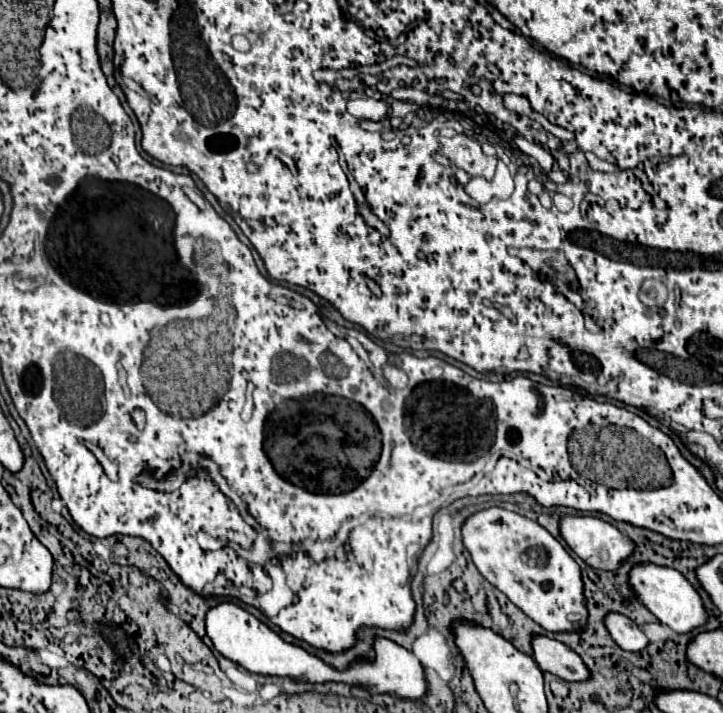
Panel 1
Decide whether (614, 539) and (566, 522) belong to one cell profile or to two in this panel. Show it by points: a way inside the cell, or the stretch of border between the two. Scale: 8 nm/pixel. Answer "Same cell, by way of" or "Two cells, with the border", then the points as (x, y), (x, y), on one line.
Same cell, by way of (604, 538)

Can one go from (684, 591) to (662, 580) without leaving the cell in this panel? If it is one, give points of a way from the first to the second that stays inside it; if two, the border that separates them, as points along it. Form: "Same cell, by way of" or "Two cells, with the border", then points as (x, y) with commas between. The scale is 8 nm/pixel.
Same cell, by way of (673, 591)

